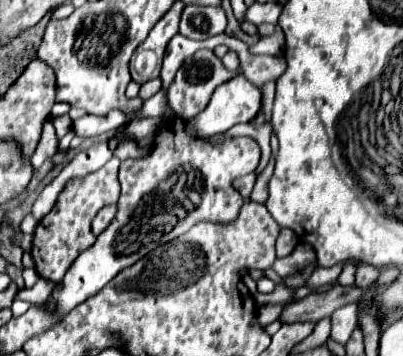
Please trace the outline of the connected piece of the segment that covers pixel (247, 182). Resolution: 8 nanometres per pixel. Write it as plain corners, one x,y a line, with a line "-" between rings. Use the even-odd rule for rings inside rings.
248,174
248,176
236,178
236,180
234,180
234,188
242,194
242,198
248,198
248,196
250,196
250,192
252,192
254,182
256,182
256,176
254,176
254,174

